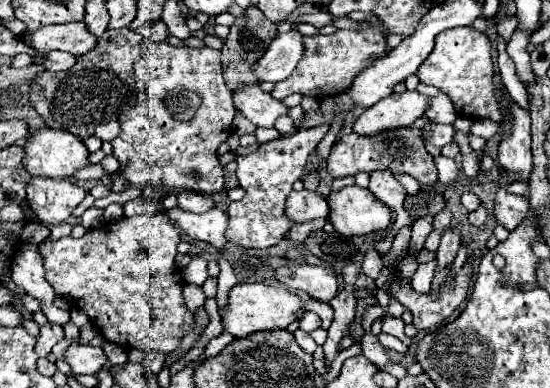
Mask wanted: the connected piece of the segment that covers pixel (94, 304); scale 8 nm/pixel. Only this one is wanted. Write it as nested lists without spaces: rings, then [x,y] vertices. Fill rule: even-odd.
[[[155,212],[103,224],[87,230],[87,234],[79,240],[65,236],[59,240],[41,242],[39,254],[43,258],[45,280],[51,284],[55,294],[69,298],[79,310],[83,310],[107,342],[113,342],[125,350],[139,348],[167,356],[179,348],[181,340],[193,330],[195,324],[193,314],[187,310],[181,294],[183,276],[175,266],[177,244],[179,228],[173,226],[163,214]]]

